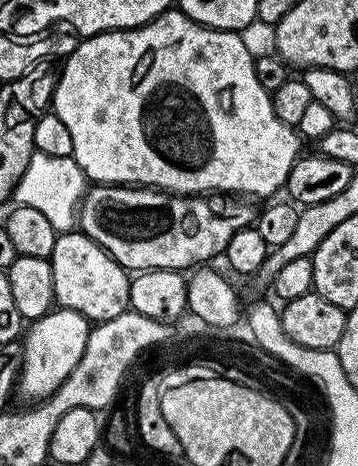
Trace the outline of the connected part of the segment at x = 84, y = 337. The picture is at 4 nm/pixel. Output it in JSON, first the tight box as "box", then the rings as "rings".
{"box":[17,307,93,403],"rings":[[[62,307],[52,308],[44,317],[30,322],[31,329],[22,338],[23,364],[17,378],[17,393],[24,397],[24,402],[38,403],[55,394],[57,387],[77,367],[81,355],[85,355],[85,343],[89,339],[93,325],[77,311]]]}

